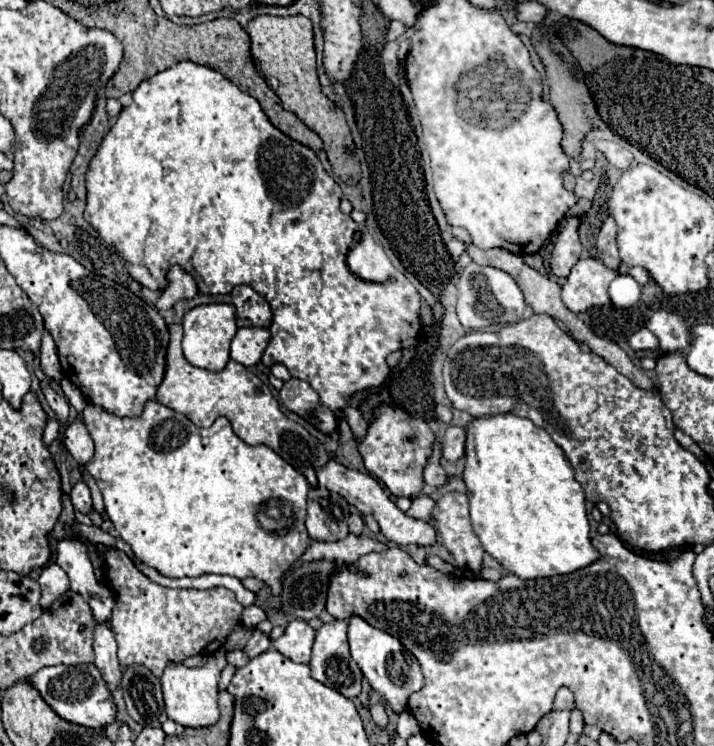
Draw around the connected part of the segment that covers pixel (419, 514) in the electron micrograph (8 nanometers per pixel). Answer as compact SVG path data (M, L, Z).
M420 494L418 498L412 500L412 506L406 510L408 516L412 518L420 518L420 520L430 520L430 514L432 514L432 508L434 508L434 500L426 494Z

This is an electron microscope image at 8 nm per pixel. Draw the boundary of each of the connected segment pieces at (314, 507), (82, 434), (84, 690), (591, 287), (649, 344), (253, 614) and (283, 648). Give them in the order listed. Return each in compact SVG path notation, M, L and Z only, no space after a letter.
M320 488L308 494L308 518L306 528L316 542L336 542L348 536L348 510L324 510L322 502L326 492Z
M76 418L64 432L64 446L74 456L74 460L86 466L94 456L94 442L80 418Z
M94 664L80 666L46 666L30 678L32 686L40 692L44 702L64 720L80 724L86 728L102 730L106 724L116 720L116 706L112 702L112 692L108 690L100 670Z
M580 258L562 286L562 300L572 312L586 312L592 306L610 304L608 286L618 276L598 258Z
M640 328L638 332L632 334L630 346L632 346L632 350L656 350L658 338L652 332L648 332L646 328Z
M252 604L252 606L246 606L246 608L240 612L240 620L242 620L242 624L246 624L246 626L254 626L254 624L266 620L266 612L264 612L262 608L258 608L258 606Z
M292 620L284 634L272 644L280 654L288 656L292 662L310 662L310 652L312 652L312 642L314 642L314 630L304 622L304 620Z

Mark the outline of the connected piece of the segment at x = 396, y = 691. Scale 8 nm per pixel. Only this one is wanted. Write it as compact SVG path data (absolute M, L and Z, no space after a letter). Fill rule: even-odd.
M350 618L350 622L348 622L348 642L350 642L352 658L356 660L358 668L366 676L366 680L370 682L372 690L378 692L396 714L402 714L406 710L410 694L416 688L412 686L410 666L406 664L404 648L400 644L400 640L390 636L388 632L382 632L378 628L368 626L368 622L364 622L362 618Z

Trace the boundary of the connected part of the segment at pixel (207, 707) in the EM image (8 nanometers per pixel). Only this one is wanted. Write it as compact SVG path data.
M218 650L208 658L208 664L202 668L186 668L184 664L168 664L160 682L164 692L164 706L170 720L182 724L184 728L202 728L212 726L220 718L218 710L218 680L220 672L226 666L226 650Z

